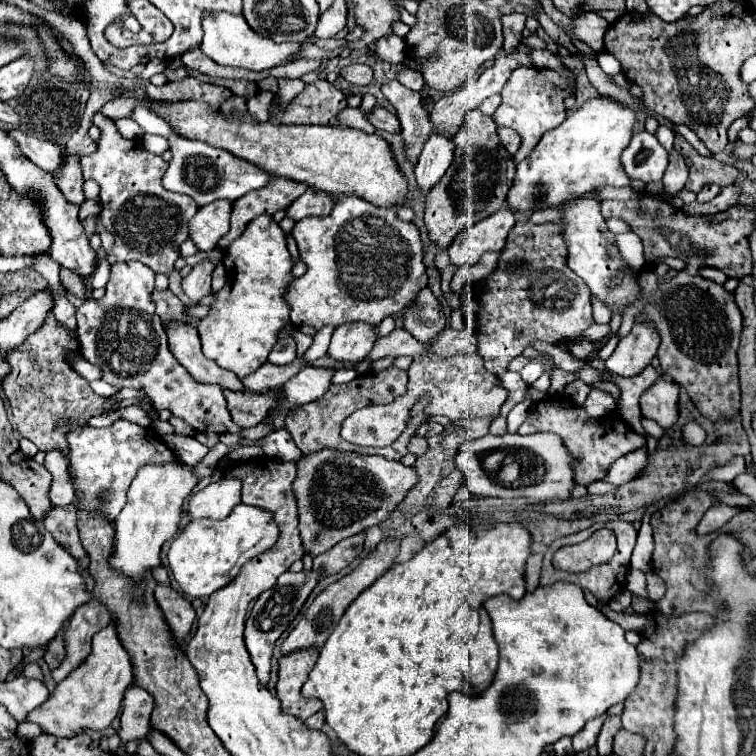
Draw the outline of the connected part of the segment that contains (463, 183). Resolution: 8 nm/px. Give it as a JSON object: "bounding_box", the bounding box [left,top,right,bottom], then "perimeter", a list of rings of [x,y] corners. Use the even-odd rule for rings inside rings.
{"bounding_box":[424,109,516,253],"perimeter":[[[472,109],[468,111],[458,135],[454,137],[456,151],[452,165],[440,179],[438,187],[434,187],[426,199],[424,223],[428,227],[428,237],[436,253],[442,253],[452,243],[456,233],[494,215],[504,207],[506,193],[514,181],[516,165],[514,157],[500,143],[496,129],[498,125],[492,117],[482,115],[478,109]]]}

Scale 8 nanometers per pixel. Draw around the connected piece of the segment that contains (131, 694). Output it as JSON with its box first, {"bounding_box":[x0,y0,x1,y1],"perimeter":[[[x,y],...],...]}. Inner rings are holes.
{"bounding_box":[118,685,154,743],"perimeter":[[[130,685],[122,701],[122,729],[118,731],[122,743],[132,739],[144,739],[150,731],[150,715],[154,709],[154,697],[138,685]]]}

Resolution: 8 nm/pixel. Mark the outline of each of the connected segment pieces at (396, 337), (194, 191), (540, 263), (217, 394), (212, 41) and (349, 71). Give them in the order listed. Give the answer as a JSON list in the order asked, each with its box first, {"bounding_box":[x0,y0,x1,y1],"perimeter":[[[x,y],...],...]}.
[{"bounding_box":[370,329,436,361],"perimeter":[[[396,329],[396,333],[390,333],[388,337],[382,337],[376,341],[374,349],[370,351],[370,359],[376,361],[380,357],[392,355],[392,357],[400,357],[400,355],[412,355],[412,357],[420,357],[428,351],[436,349],[436,345],[424,345],[420,341],[416,341],[410,333],[402,333],[402,329]]]},{"bounding_box":[132,107,272,207],"perimeter":[[[138,107],[138,111],[134,111],[132,119],[138,123],[144,133],[158,133],[158,135],[168,137],[172,161],[170,161],[170,167],[168,167],[162,183],[170,191],[190,195],[198,203],[198,207],[208,205],[218,199],[234,201],[250,191],[266,187],[268,181],[272,179],[270,173],[230,155],[228,151],[222,151],[222,149],[216,149],[216,147],[210,147],[210,145],[198,143],[198,141],[178,139],[178,135],[170,135],[170,127],[166,127],[166,123],[162,123],[162,119],[158,119],[156,115],[150,115],[150,111],[142,111],[142,107]]]},{"bounding_box":[461,221,594,377],"perimeter":[[[518,221],[512,227],[508,241],[500,253],[496,271],[474,285],[474,295],[464,295],[465,297],[461,298],[464,329],[472,329],[478,341],[478,355],[482,357],[486,371],[490,371],[496,377],[504,375],[508,371],[510,361],[522,355],[532,341],[538,339],[548,345],[576,341],[594,323],[590,289],[566,265],[568,247],[566,247],[566,241],[562,239],[562,233],[564,233],[564,225],[558,225],[558,223],[534,225],[530,221]]]},{"bounding_box":[76,261,242,435],"perimeter":[[[138,261],[112,263],[106,295],[98,301],[84,301],[84,305],[76,309],[82,357],[104,371],[104,377],[102,377],[104,381],[118,387],[132,387],[132,389],[146,391],[158,411],[168,409],[172,415],[184,419],[198,433],[218,433],[218,435],[240,433],[242,427],[238,427],[232,421],[226,409],[226,399],[222,395],[222,389],[218,385],[204,385],[194,381],[194,377],[188,375],[188,371],[174,359],[174,355],[170,355],[170,349],[166,343],[166,331],[162,331],[162,321],[156,315],[154,305],[150,303],[150,291],[154,291],[154,271],[150,271],[150,267]]]},{"bounding_box":[200,15,300,71],"perimeter":[[[206,15],[202,21],[204,27],[204,41],[200,45],[202,53],[208,55],[218,65],[230,65],[230,67],[242,67],[250,71],[264,71],[278,65],[286,65],[290,57],[294,57],[300,51],[300,43],[274,43],[270,39],[260,37],[258,33],[252,33],[244,21],[242,15]]]},{"bounding_box":[340,63,372,85],"perimeter":[[[352,63],[340,71],[340,77],[344,77],[352,85],[368,85],[372,81],[372,69],[368,65]]]}]

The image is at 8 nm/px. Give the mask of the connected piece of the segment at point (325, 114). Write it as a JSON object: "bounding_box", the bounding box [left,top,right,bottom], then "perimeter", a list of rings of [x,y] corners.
{"bounding_box":[268,81,346,125],"perimeter":[[[316,81],[290,101],[284,109],[278,109],[276,99],[268,113],[274,121],[286,125],[336,125],[336,115],[346,109],[346,97],[328,81]]]}

